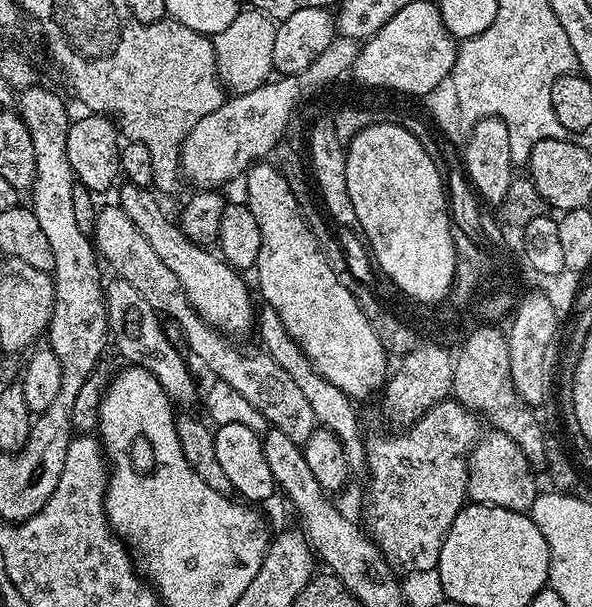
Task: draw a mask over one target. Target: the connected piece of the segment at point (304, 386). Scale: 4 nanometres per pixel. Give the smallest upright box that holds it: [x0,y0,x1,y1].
[258,305,366,471]

